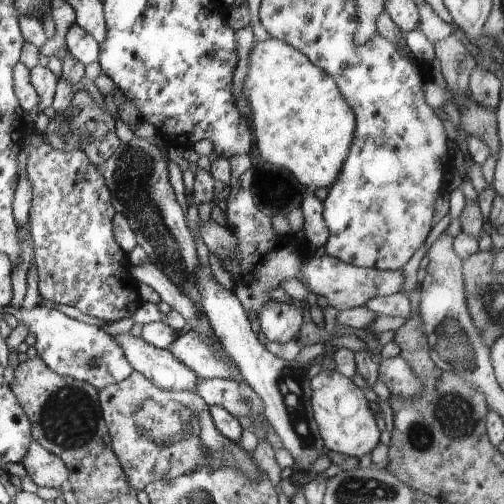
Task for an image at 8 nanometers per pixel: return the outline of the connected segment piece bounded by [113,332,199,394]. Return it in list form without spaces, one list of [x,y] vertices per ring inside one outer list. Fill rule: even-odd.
[[[125,332],[124,334],[113,337],[116,339],[116,342],[119,342],[125,357],[133,366],[133,369],[142,373],[150,381],[153,381],[159,389],[166,389],[169,391],[190,391],[191,393],[198,394],[197,386],[199,376],[189,367],[189,365],[178,360],[173,353],[168,350],[159,349],[146,342],[144,339],[135,337],[130,332]]]

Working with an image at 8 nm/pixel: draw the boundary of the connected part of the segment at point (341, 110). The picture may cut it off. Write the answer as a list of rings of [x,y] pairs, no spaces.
[[[268,38],[257,42],[249,52],[249,71],[243,85],[243,94],[250,100],[251,123],[257,136],[258,152],[266,160],[282,167],[310,191],[330,188],[337,182],[354,140],[355,113],[336,81],[310,59],[285,41]]]

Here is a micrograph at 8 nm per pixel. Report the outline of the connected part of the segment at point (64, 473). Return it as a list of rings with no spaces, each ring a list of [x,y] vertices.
[[[39,442],[30,443],[29,452],[20,463],[26,469],[30,480],[38,487],[63,488],[67,486],[69,470],[65,462],[46,450]]]

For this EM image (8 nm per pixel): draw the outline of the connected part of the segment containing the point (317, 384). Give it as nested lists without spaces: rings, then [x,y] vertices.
[[[327,369],[311,380],[311,389],[312,416],[328,452],[360,459],[380,444],[380,430],[376,426],[370,404],[364,398],[364,390],[354,386],[352,379],[338,371]]]

